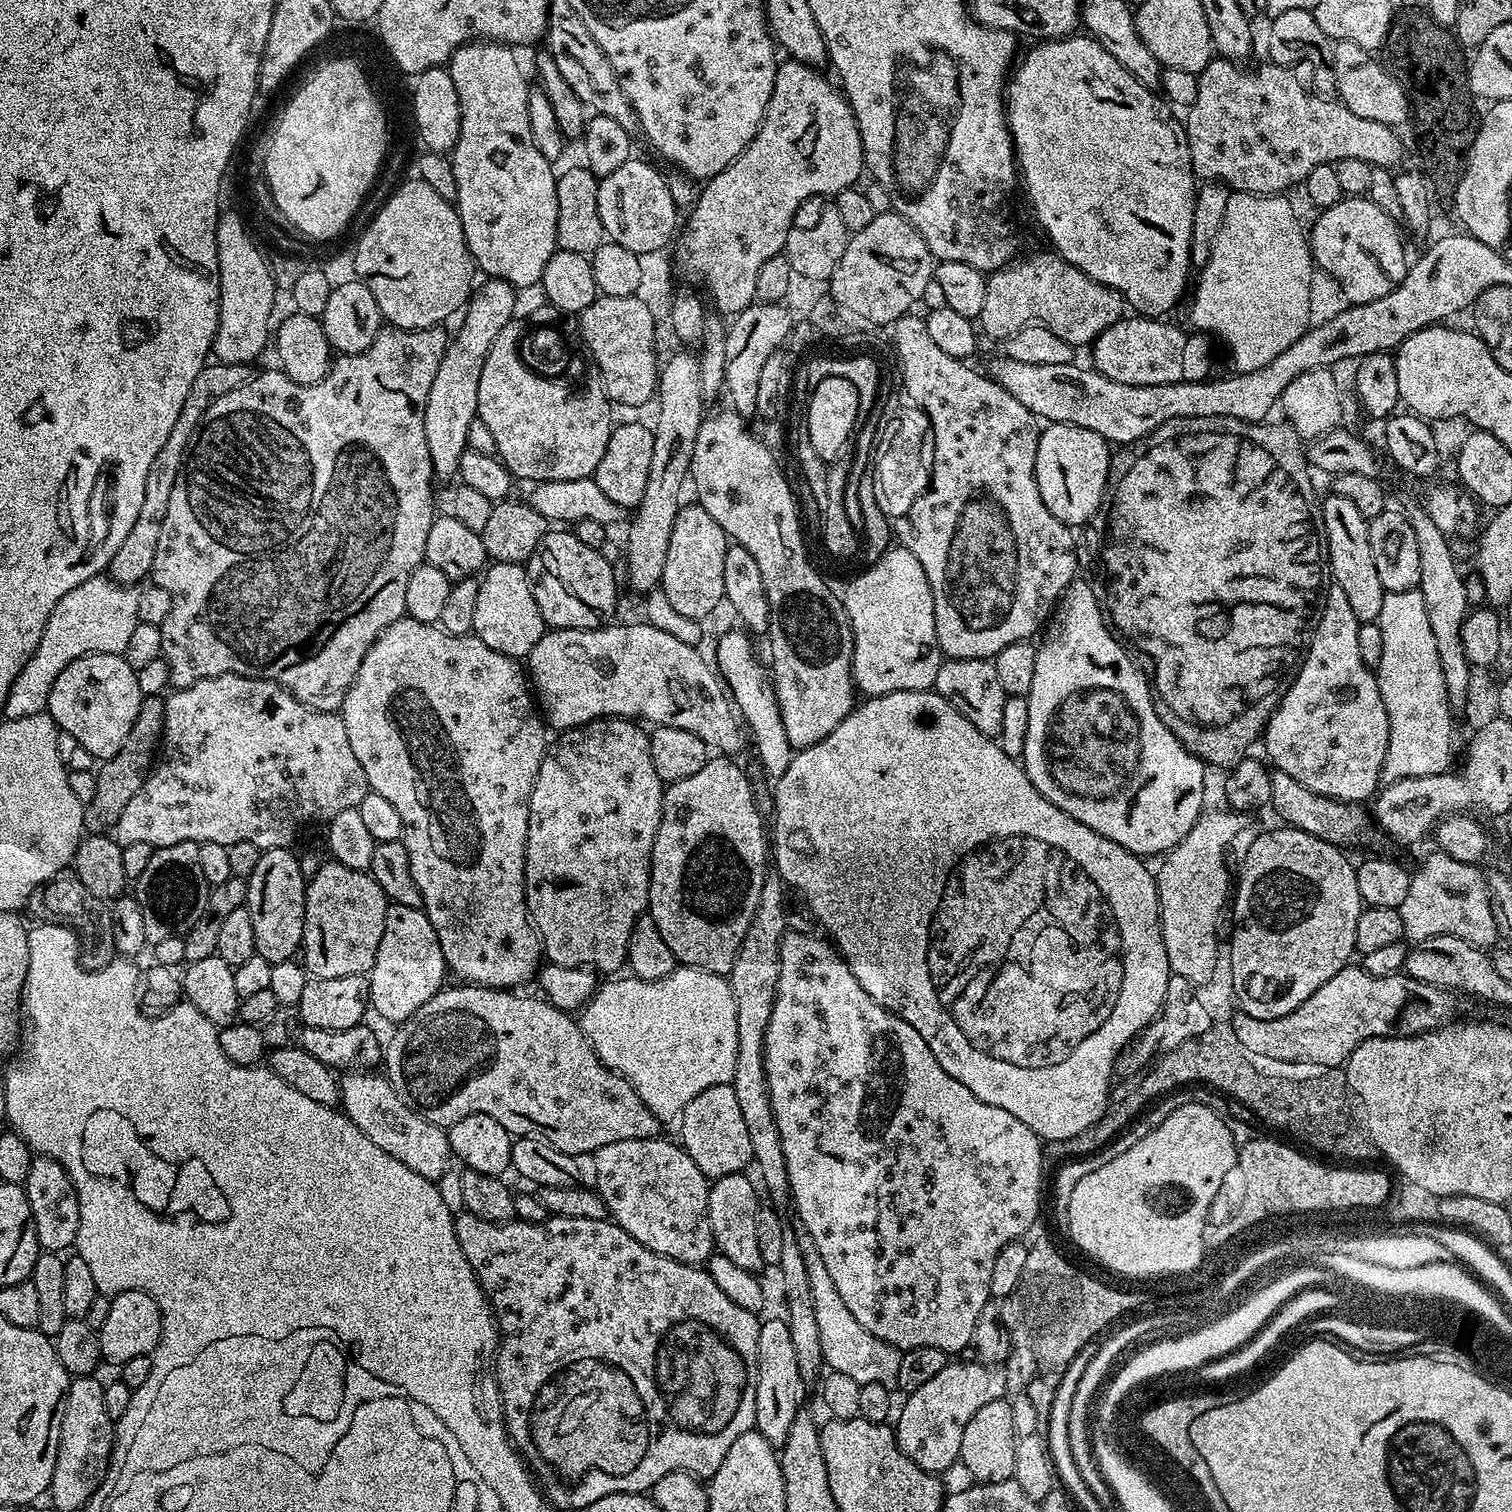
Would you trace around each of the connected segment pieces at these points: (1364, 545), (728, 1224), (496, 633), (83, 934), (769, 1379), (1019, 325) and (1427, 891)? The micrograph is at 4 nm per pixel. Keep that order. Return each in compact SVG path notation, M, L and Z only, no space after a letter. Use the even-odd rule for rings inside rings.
M1335 494L1325 495L1322 500L1324 514L1324 533L1328 539L1328 566L1331 579L1342 586L1350 607L1362 622L1379 621L1382 614L1384 587L1378 579L1378 569L1374 567L1374 550L1370 550L1369 517L1363 516L1346 498Z
M735 1172L711 1181L706 1218L710 1222L715 1251L730 1258L730 1262L742 1266L742 1270L759 1273L765 1267L765 1263L762 1253L758 1250L758 1233L754 1227L758 1201L756 1188L746 1177L744 1172Z
M492 562L483 569L479 577L478 603L474 609L472 632L490 650L513 658L527 658L535 644L546 633L546 625L534 602L532 583L528 581L528 570L524 564L501 564Z
M67 868L28 896L26 912L41 923L60 924L78 933L78 964L85 971L98 971L116 958L111 909L105 901L94 898L73 869Z
M787 1319L764 1320L758 1330L758 1362L756 1363L756 1397L754 1398L755 1431L766 1438L773 1446L782 1446L790 1434L790 1426L794 1426L794 1418L802 1410L800 1391L806 1388L806 1382L800 1377L798 1357L794 1351L794 1341L790 1339L790 1326Z
M1048 252L1042 253L1041 256L1028 256L1025 260L1013 259L1012 263L1005 264L987 277L986 299L982 305L982 314L978 317L978 328L983 335L985 332L990 339L1003 342L1026 326L1041 324L1046 330L1058 334L1062 342L1073 346L1079 346L1079 344L1088 346L1093 340L1099 338L1102 330L1114 326L1114 322L1118 322L1125 315L1126 305L1120 293L1082 274L1082 270L1078 270L1076 266L1070 266L1070 262L1066 262L1061 256Z
M1439 850L1432 852L1420 868L1413 871L1410 889L1398 908L1405 939L1417 942L1448 934L1476 947L1491 947L1498 934L1490 906L1487 877L1481 874L1477 865L1460 863Z

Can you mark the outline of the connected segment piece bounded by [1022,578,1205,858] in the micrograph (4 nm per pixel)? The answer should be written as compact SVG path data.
M1083 578L1073 580L1060 595L1060 599L1043 629L1044 641L1039 641L1036 650L1034 686L1030 686L1027 695L1030 724L1026 730L1026 746L1022 763L1024 772L1030 778L1034 790L1038 790L1038 794L1042 794L1042 798L1046 798L1051 804L1058 806L1058 810L1062 810L1066 814L1070 814L1070 818L1090 826L1090 830L1110 838L1110 842L1118 842L1118 846L1130 850L1138 857L1149 858L1148 856L1156 856L1159 852L1160 856L1167 854L1176 844L1182 842L1186 838L1186 834L1190 833L1191 828L1195 826L1195 822L1198 821L1199 811L1202 810L1202 776L1205 763L1194 753L1188 752L1186 746L1182 746L1182 742L1178 742L1178 738L1174 738L1174 734L1166 726L1166 722L1162 722L1162 718L1158 718L1149 677L1147 675L1139 676L1138 673L1132 672L1131 658L1125 656L1123 646L1112 640L1111 634L1114 634L1113 629L1106 623L1100 603L1094 598L1091 583Z

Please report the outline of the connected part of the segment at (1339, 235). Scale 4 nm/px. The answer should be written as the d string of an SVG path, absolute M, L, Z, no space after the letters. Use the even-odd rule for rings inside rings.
M1349 196L1323 209L1310 224L1310 247L1317 269L1320 268L1340 287L1349 305L1386 298L1402 282L1410 267L1404 257L1404 240L1396 229L1397 221L1364 196Z

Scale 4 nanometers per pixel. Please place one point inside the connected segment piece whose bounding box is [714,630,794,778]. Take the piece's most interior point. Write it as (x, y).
(749, 684)

